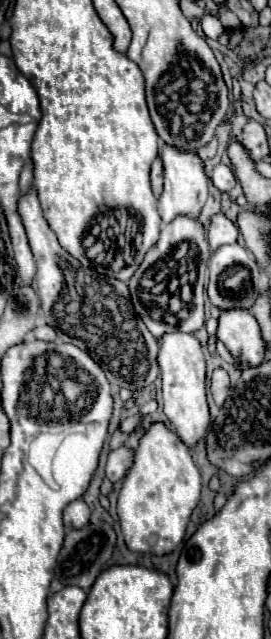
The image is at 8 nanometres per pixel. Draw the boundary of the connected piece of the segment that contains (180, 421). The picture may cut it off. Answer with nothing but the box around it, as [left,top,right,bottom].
[157,332,209,446]

